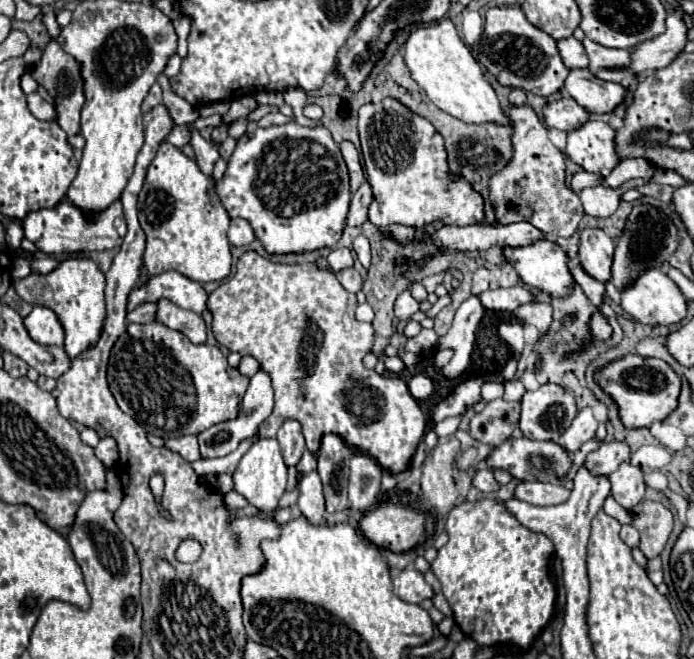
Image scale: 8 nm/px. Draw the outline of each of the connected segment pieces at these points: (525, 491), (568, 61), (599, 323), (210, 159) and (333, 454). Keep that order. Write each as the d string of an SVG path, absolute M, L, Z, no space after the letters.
M519 481L515 487L515 497L531 505L559 505L567 501L569 491L559 483L541 483L541 481Z
M567 37L567 39L559 39L557 41L557 49L561 55L561 61L567 69L581 69L589 65L589 59L583 51L583 43L577 41L575 37Z
M595 313L595 315L591 317L589 325L591 325L591 331L593 331L595 339L607 339L607 337L611 337L611 333L613 333L613 329L611 329L611 325L607 323L607 319L603 317L603 313Z
M191 129L191 145L195 149L195 157L197 157L197 165L201 167L201 171L205 175L213 175L213 165L219 159L219 151L215 145L211 145L209 141L205 141L197 129Z
M325 435L321 441L321 449L317 453L319 459L319 475L323 481L323 493L325 493L325 503L327 503L327 513L335 513L335 511L343 511L349 507L349 499L347 499L347 479L349 479L349 467L347 463L351 461L353 449L339 439L339 435Z

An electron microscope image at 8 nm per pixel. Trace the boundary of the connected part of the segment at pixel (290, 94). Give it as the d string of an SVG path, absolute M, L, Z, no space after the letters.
M289 89L289 91L285 91L285 101L291 105L293 115L299 117L299 115L303 115L303 107L307 103L307 93L301 89Z

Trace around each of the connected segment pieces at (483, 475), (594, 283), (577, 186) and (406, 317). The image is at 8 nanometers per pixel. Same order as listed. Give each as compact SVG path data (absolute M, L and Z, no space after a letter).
M483 469L483 471L477 471L477 473L475 473L475 477L473 477L473 487L477 487L479 491L497 491L497 489L499 489L499 483L495 481L493 471Z
M581 265L575 269L573 279L575 279L575 283L581 285L581 289L583 289L585 295L587 295L587 299L589 299L595 307L603 307L603 305L605 305L605 303L603 303L603 295L605 295L603 283L597 281L597 279L593 279L593 277L589 277L589 275L581 269Z
M575 175L573 179L571 179L571 189L573 191L581 191L581 189L585 189L585 187L595 187L595 185L601 185L603 183L603 175Z
M409 289L407 291L403 291L401 295L399 295L399 299L397 299L397 303L395 303L395 317L397 317L397 333L403 337L403 329L405 329L405 325L411 321L411 315L413 313L417 313L419 311L419 303L411 297L411 293L409 293Z

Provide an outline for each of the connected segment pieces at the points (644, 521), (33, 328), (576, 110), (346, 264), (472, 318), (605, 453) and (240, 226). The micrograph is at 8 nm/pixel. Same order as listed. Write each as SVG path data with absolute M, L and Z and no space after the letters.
M641 501L631 511L633 527L639 531L639 549L647 559L659 557L663 551L671 529L673 529L673 515L667 507L657 501Z
M35 305L33 311L23 319L23 325L31 339L39 345L63 347L63 327L51 309Z
M565 97L559 101L551 101L543 107L543 119L547 127L555 127L561 131L573 131L579 129L587 121L589 113L581 105L575 103L575 99Z
M347 247L333 249L327 259L329 259L329 265L333 271L343 271L343 269L353 267L353 257L351 257L351 251Z
M469 297L455 313L451 329L437 339L439 349L451 349L453 357L449 365L443 367L443 375L447 379L459 379L463 373L471 369L471 353L475 343L475 329L483 317L483 305L479 297Z
M605 441L601 447L587 455L585 467L593 475L611 475L623 461L629 459L629 447L623 441Z
M231 219L229 241L231 241L235 247L247 247L249 243L255 241L255 233L253 233L251 225L249 225L245 219Z

